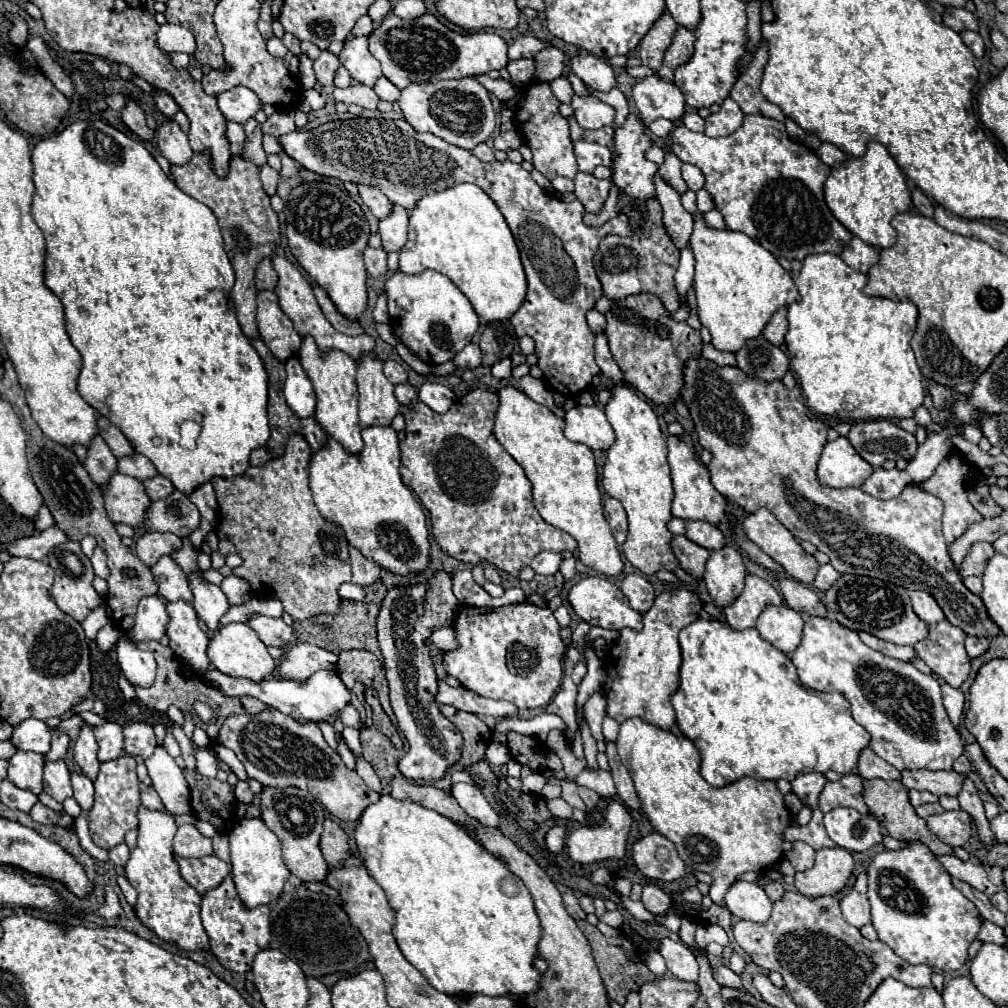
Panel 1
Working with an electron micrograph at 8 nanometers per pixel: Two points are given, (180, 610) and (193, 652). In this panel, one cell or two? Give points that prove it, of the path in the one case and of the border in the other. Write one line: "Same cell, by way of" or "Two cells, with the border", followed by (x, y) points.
Same cell, by way of (183, 624), (189, 634)

